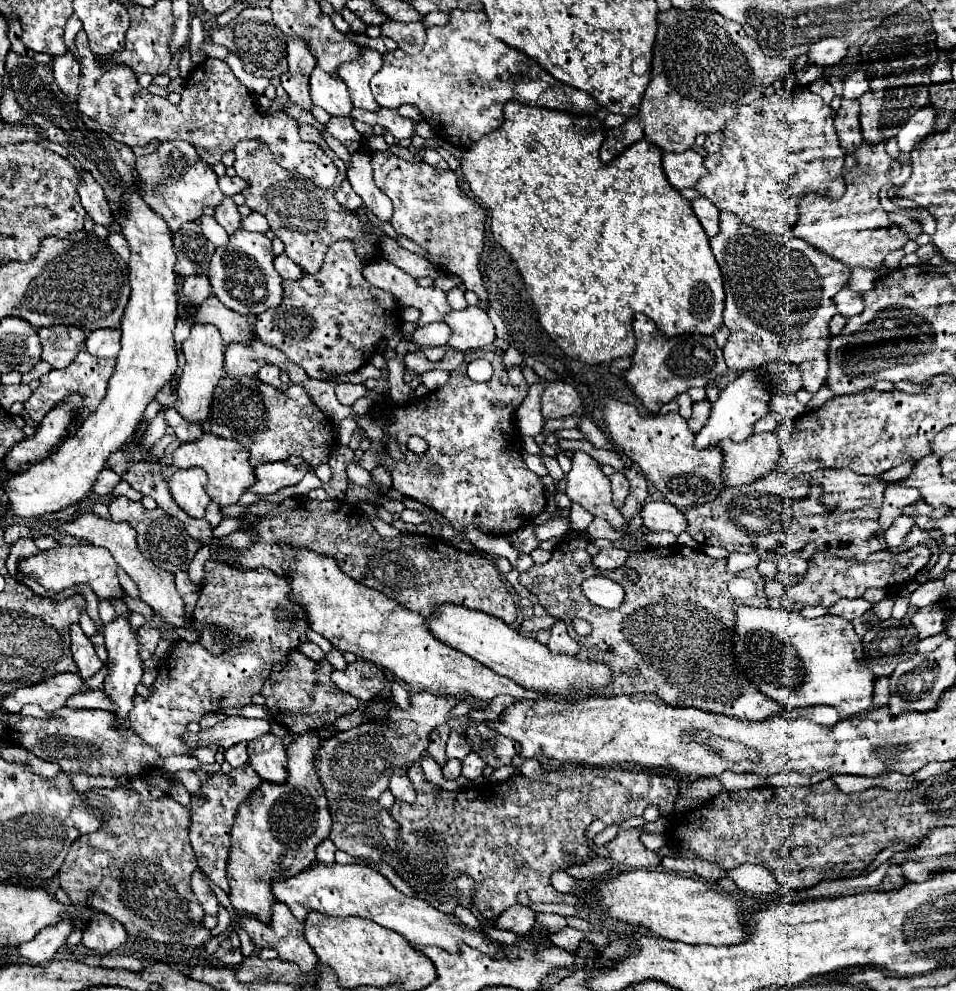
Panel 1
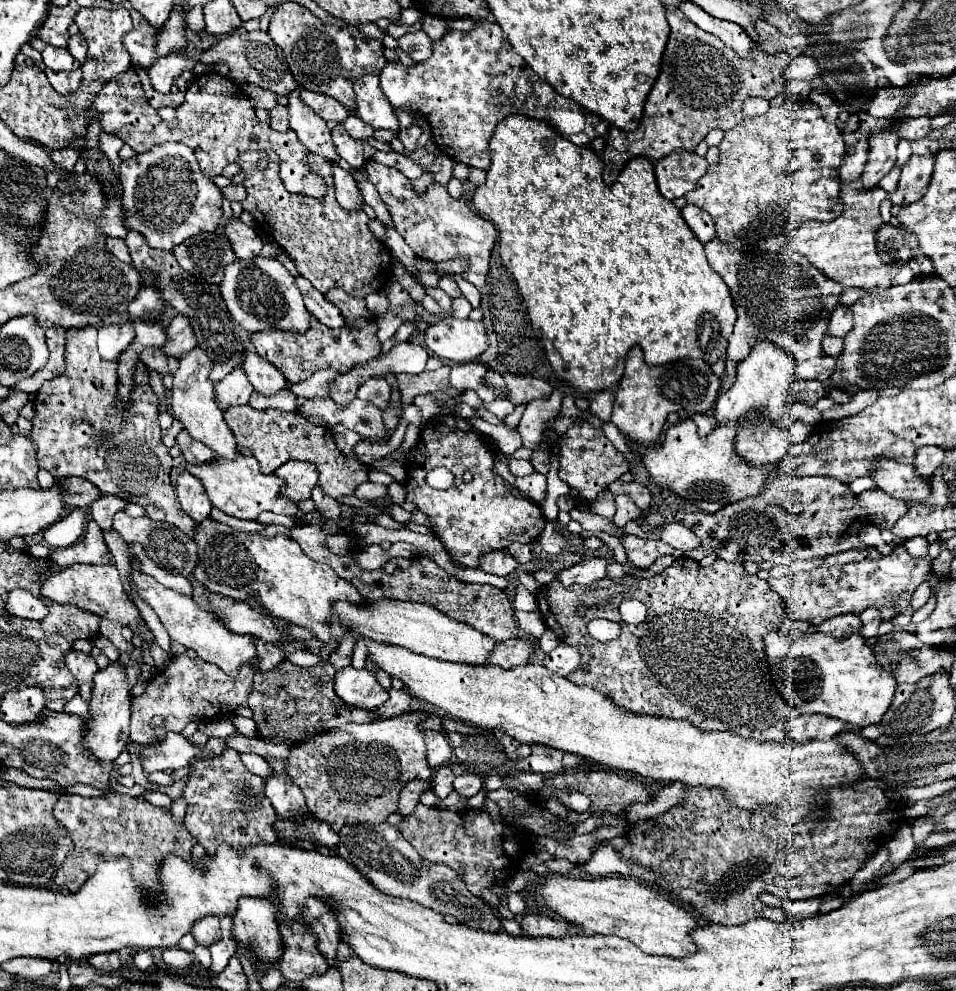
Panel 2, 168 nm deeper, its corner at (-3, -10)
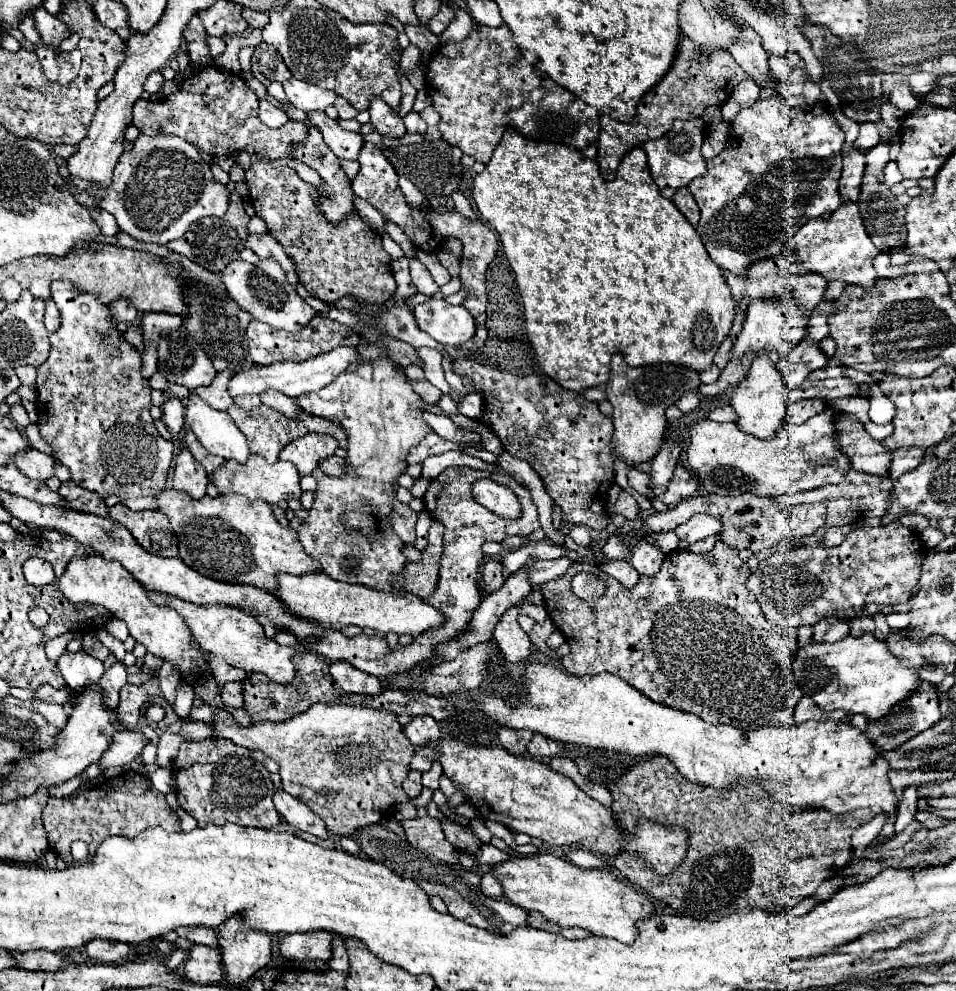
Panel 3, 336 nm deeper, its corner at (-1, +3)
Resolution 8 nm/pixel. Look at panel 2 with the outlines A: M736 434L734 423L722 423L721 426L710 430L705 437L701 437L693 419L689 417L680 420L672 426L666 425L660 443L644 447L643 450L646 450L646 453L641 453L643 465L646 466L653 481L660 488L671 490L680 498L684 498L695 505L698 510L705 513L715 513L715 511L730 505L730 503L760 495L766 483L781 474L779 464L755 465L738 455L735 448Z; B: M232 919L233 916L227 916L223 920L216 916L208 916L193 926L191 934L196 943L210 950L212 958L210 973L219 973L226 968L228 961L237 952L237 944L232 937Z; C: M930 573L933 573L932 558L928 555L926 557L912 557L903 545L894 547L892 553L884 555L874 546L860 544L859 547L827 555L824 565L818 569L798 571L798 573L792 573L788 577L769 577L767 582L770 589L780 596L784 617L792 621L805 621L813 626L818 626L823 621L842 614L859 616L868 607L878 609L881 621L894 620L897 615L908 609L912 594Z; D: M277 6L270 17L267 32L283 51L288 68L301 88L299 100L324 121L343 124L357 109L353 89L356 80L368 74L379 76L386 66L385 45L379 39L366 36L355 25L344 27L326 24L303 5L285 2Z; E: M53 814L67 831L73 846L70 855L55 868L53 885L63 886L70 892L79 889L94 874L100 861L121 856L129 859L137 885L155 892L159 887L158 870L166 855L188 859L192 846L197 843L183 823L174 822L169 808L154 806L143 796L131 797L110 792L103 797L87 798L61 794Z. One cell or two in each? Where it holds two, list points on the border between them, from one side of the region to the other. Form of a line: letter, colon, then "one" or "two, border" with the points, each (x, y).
A: one
B: two, border (221, 920), (220, 939), (208, 947)
C: one
D: two, border (301, 90), (312, 90), (330, 96), (351, 113)
E: one

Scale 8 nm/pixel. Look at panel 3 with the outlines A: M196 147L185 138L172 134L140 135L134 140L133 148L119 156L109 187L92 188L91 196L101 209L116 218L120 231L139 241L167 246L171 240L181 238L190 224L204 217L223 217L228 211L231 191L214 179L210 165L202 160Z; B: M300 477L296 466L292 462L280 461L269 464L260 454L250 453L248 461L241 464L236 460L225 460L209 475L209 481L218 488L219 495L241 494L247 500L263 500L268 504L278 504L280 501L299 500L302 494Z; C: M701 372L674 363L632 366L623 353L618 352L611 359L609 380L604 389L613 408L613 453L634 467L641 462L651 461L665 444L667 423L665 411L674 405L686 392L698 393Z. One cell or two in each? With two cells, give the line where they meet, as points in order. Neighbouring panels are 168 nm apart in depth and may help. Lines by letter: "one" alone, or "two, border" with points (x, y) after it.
A: one
B: one
C: one

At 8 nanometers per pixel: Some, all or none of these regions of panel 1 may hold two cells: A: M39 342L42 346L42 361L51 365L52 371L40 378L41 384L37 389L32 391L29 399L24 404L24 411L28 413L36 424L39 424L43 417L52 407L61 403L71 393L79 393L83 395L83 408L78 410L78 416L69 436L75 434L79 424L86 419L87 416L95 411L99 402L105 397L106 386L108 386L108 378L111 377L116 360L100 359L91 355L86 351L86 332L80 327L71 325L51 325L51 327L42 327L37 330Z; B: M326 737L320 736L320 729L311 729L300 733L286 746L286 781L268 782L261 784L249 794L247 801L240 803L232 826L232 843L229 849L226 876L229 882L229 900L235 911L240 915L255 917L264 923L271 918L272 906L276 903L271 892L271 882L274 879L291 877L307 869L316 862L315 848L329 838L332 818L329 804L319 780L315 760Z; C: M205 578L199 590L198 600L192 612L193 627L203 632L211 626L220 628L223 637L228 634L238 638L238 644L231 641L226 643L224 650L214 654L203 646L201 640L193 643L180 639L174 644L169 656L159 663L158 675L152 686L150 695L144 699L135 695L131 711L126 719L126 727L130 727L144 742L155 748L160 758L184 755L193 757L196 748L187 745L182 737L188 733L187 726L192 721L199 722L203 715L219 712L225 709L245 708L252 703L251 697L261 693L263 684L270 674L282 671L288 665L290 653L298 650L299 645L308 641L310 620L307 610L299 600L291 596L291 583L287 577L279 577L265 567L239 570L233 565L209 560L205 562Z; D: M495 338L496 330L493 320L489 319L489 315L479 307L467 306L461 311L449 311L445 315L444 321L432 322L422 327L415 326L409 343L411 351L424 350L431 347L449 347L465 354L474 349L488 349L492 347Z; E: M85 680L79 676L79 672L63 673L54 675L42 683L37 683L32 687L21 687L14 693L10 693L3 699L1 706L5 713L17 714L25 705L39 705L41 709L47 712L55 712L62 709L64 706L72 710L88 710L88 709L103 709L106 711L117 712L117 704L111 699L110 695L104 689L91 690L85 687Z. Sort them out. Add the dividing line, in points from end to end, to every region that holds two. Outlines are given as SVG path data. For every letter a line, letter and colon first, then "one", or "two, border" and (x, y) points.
A: two, border (84, 346), (63, 368), (52, 368)
B: one
C: one
D: two, border (444, 320), (451, 328), (450, 337), (447, 340), (448, 346)
E: two, border (91, 691), (87, 690), (74, 694), (65, 703), (66, 705)

